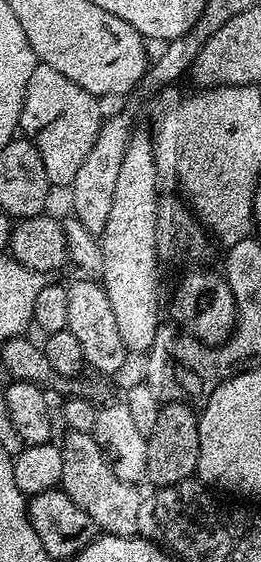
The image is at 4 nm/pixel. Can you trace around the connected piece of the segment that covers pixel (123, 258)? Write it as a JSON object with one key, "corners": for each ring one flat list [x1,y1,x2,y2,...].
{"corners":[[132,134,129,149,125,149,125,157,121,160,121,169,117,176,117,186,113,192,113,205,109,218,105,220,103,234,98,236,97,245,103,258,103,274,101,282,105,293,109,293,109,301,117,320,117,329,121,333,121,341,125,341,128,352,145,353,153,345,153,337,161,325,159,319,159,262,161,256,157,237,159,236,159,182,161,176,155,164,155,140,150,134]]}

